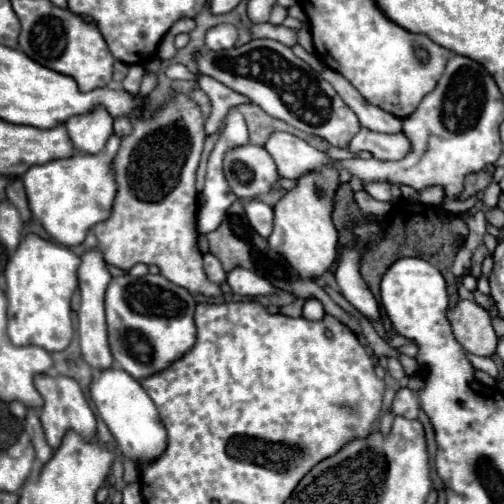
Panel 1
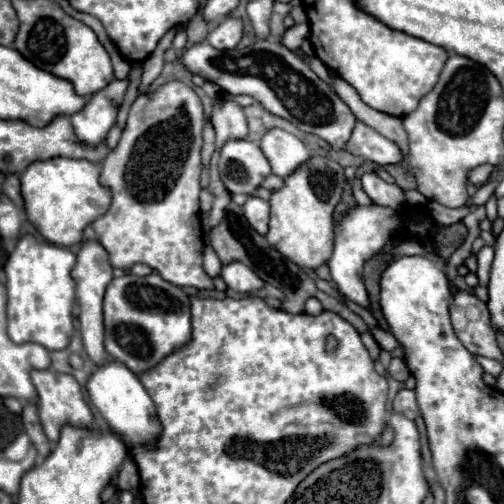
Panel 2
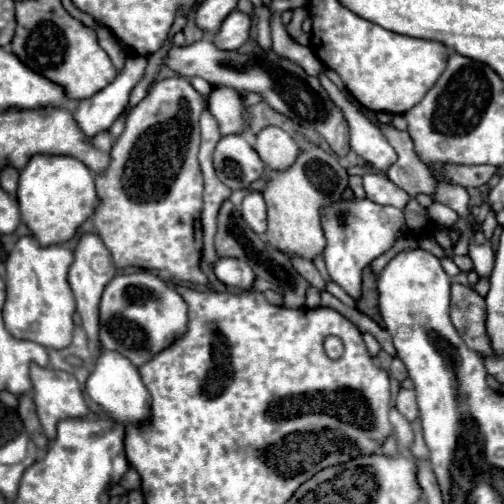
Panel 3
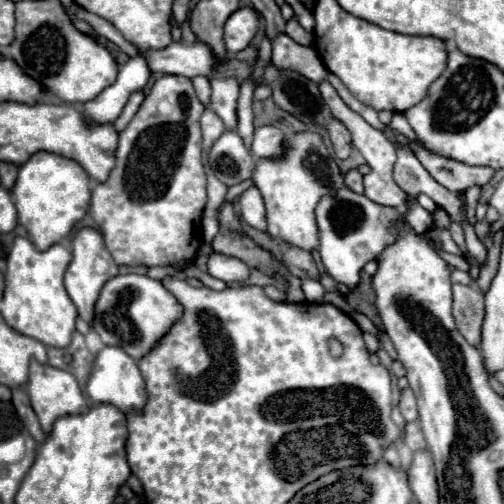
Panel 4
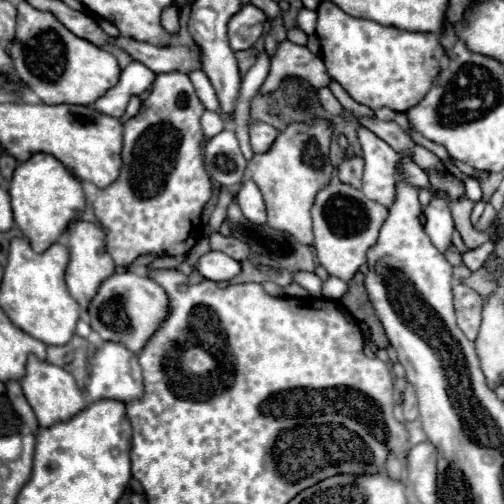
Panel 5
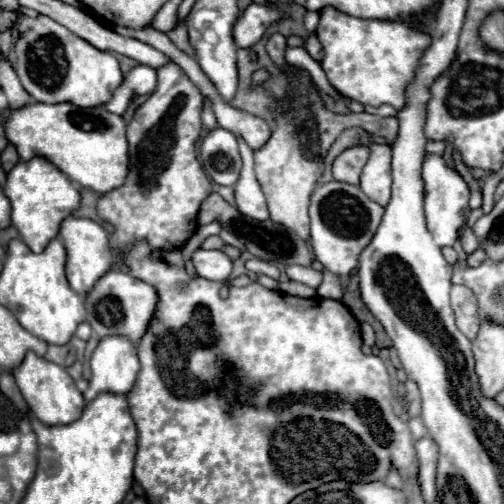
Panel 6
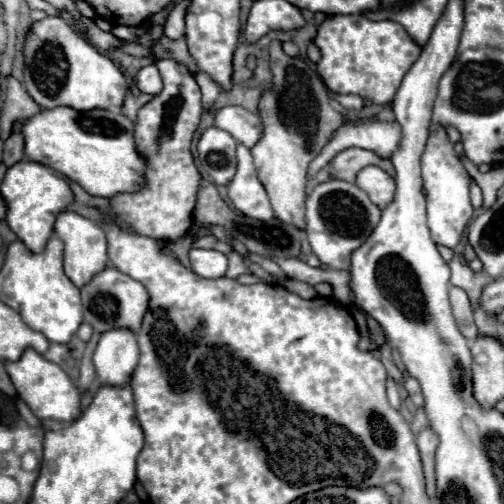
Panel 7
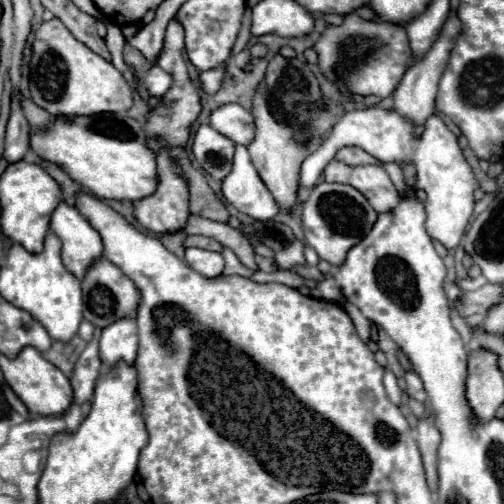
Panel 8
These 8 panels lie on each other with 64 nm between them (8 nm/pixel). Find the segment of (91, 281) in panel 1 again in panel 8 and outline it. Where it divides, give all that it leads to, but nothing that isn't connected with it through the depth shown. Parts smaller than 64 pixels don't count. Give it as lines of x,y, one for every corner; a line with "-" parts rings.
60,202
50,220
50,230
62,240
62,262
66,270
76,278
84,280
86,272
96,260
104,256
104,244
98,230
72,206

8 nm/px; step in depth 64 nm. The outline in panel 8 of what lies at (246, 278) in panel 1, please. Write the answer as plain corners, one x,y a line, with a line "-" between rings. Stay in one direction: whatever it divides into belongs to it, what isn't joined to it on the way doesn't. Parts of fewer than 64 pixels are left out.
186,248
186,262
198,274
206,278
216,278
224,270
224,258
220,252
210,252
202,248

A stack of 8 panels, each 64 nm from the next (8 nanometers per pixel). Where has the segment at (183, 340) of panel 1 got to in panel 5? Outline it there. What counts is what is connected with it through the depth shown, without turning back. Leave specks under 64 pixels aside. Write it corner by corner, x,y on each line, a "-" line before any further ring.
116,272
98,288
98,294
90,302
88,314
92,330
98,332
104,342
120,342
130,352
138,354
154,336
154,332
162,326
162,322
168,318
170,300
164,288
158,286
152,278
138,276
134,272

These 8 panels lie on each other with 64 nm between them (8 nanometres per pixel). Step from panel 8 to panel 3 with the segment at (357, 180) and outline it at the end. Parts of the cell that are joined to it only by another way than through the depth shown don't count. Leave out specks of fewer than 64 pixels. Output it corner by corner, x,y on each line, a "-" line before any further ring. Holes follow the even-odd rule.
320,72
318,78
320,78
320,84
324,86
324,90
332,96
332,100
336,100
336,104
340,104
340,108
348,120
350,148
358,156
362,156
366,162
372,162
374,168
386,170
398,156
396,156
396,150
388,144
388,140
380,132
380,128
376,124
372,124
362,112
358,112
324,72
-
374,174
374,178
364,178
364,190
366,198
376,204
396,206
400,210
408,204
406,192
396,188
396,184
392,184
388,178
380,178
378,174

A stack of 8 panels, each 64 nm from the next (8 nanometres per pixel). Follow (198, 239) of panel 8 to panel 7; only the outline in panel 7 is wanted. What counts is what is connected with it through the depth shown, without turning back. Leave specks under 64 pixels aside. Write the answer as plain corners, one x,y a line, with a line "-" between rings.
204,236
204,238
196,240
196,242
194,242
194,248
210,248
210,250
220,250
220,252
224,252
224,254
230,254
230,252
232,252
232,248
230,248
226,242
218,240
216,236

